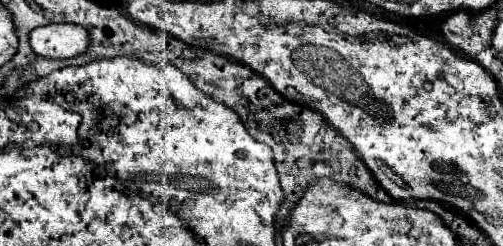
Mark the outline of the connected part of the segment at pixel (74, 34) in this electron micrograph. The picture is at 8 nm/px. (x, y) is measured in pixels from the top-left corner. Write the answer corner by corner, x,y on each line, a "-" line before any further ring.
48,24
30,32
30,46
46,58
68,58
86,50
88,32
76,24

